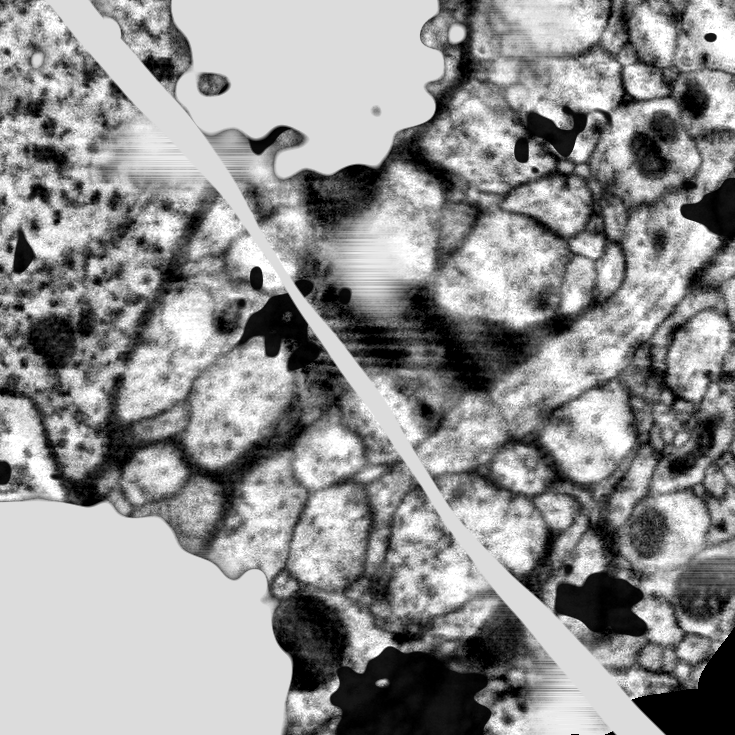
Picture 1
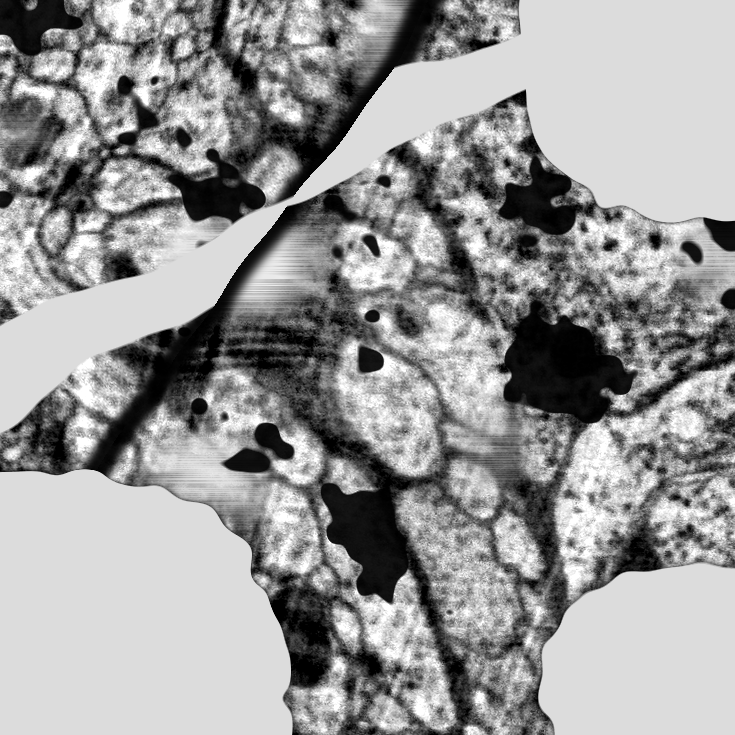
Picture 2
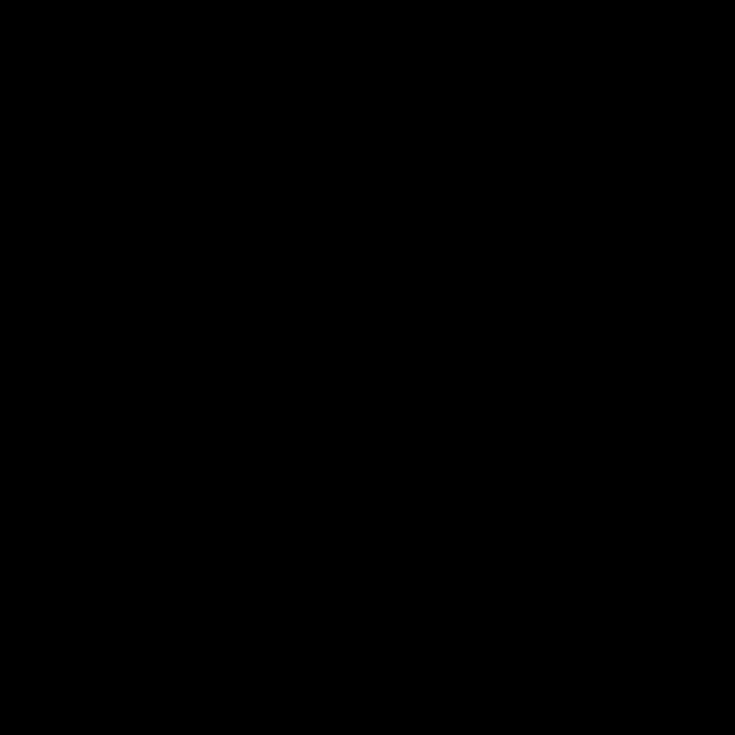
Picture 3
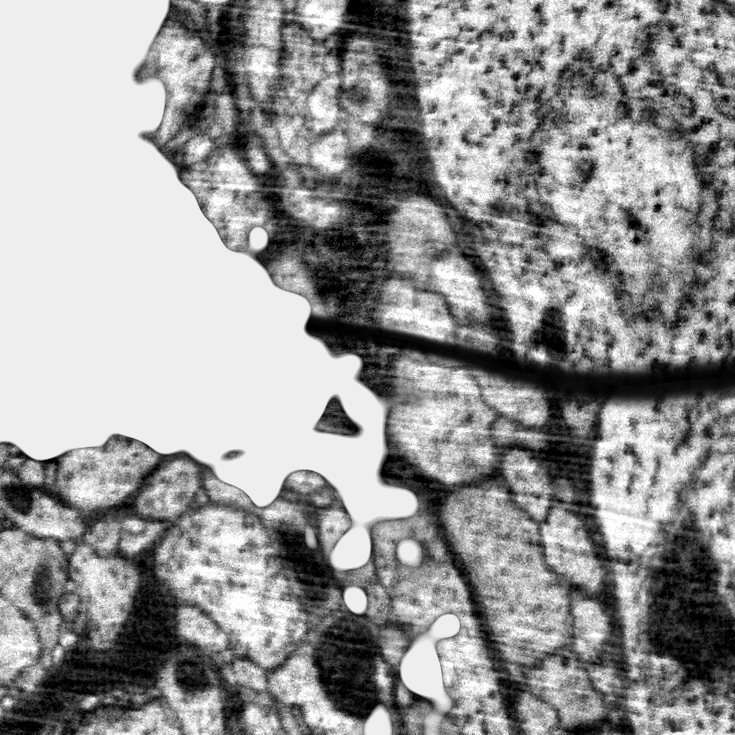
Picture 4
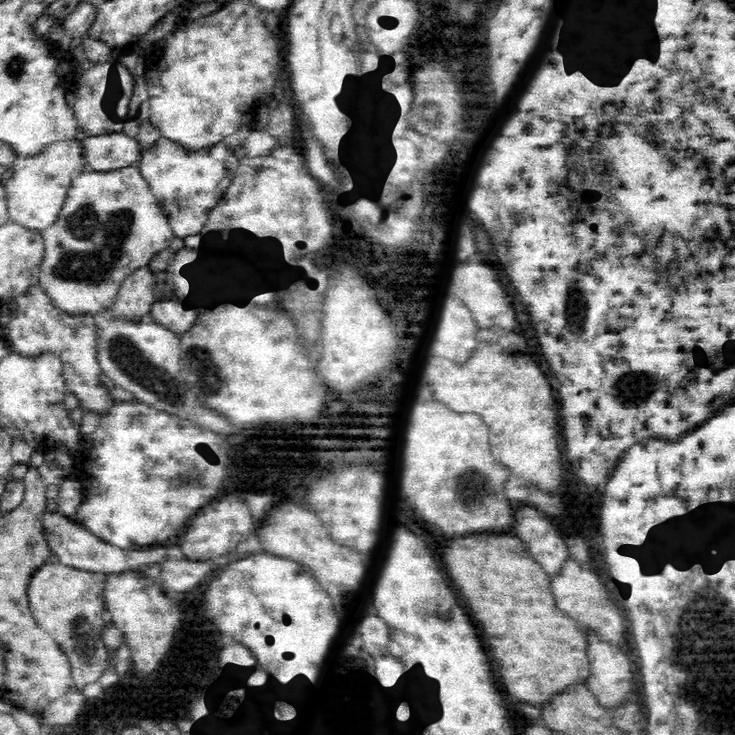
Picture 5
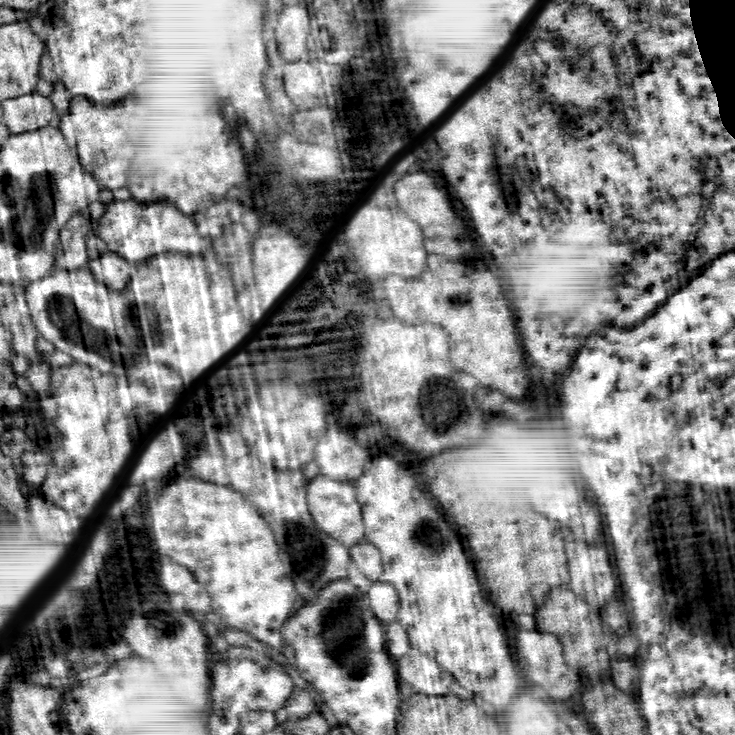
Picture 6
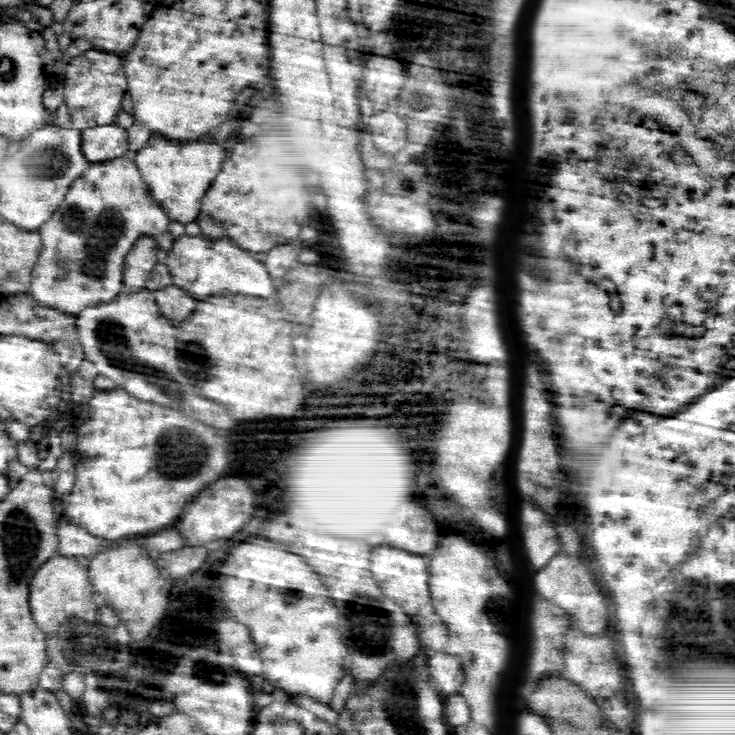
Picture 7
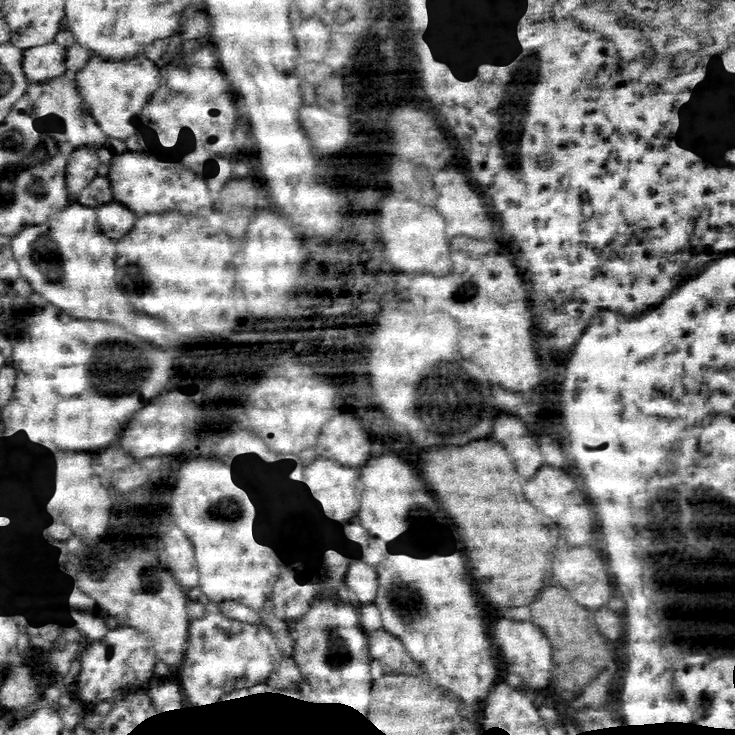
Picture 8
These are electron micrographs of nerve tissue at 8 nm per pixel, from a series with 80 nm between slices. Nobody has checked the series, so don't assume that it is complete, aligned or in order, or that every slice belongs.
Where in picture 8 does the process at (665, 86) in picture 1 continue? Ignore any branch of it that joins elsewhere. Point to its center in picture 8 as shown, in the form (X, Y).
(48, 62)

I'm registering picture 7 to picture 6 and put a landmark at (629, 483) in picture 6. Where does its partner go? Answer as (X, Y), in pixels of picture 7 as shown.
(644, 576)

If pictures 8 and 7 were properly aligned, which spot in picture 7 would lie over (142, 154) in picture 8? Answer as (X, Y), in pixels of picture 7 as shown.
(206, 237)

